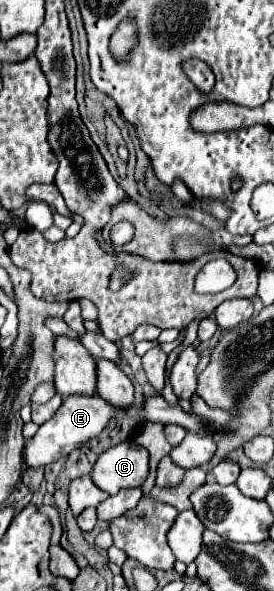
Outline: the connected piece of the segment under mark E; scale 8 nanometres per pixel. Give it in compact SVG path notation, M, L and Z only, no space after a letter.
M80 396L66 398L62 402L62 406L58 408L58 412L54 414L54 418L44 422L38 428L38 432L30 440L26 440L24 450L22 450L22 458L24 458L26 466L28 468L44 468L44 466L68 456L72 450L76 450L82 444L86 444L88 440L96 438L108 424L108 418L112 418L112 416L116 416L116 410L112 410L112 406L108 406L108 402L104 402L100 396L96 396L96 398L80 398Z

